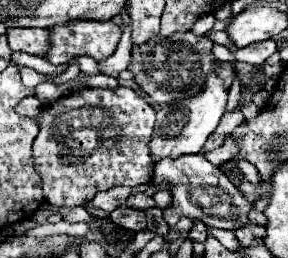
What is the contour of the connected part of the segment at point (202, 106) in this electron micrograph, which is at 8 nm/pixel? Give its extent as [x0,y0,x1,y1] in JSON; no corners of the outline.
[150,74,228,164]

